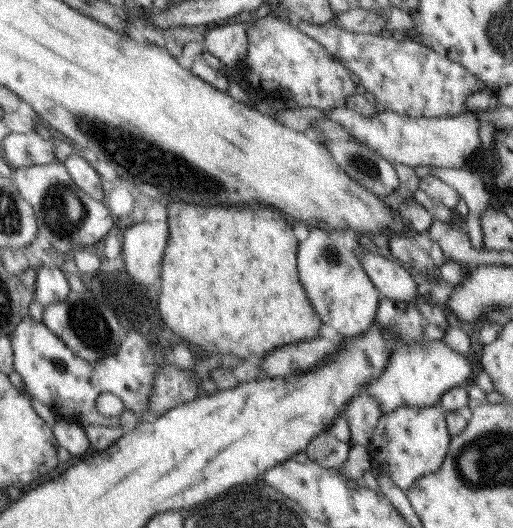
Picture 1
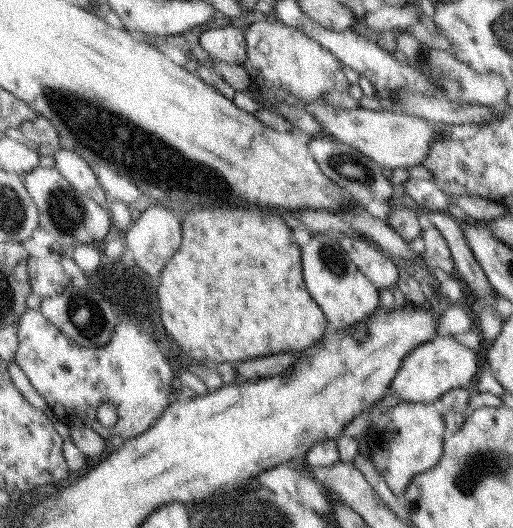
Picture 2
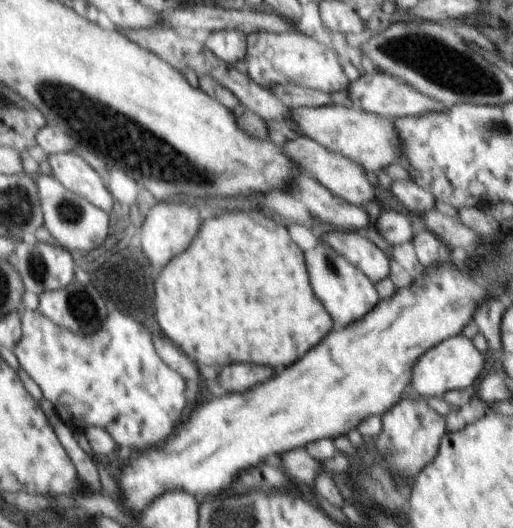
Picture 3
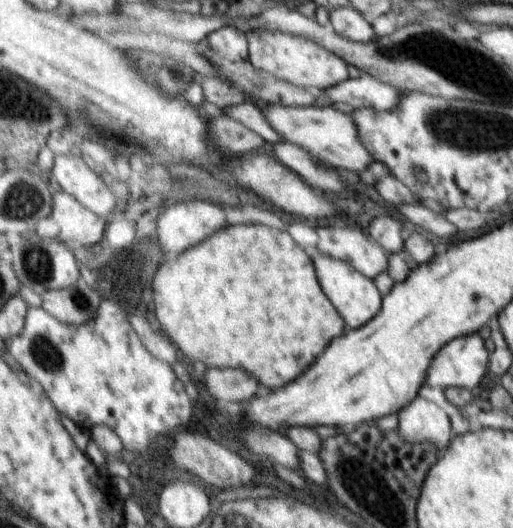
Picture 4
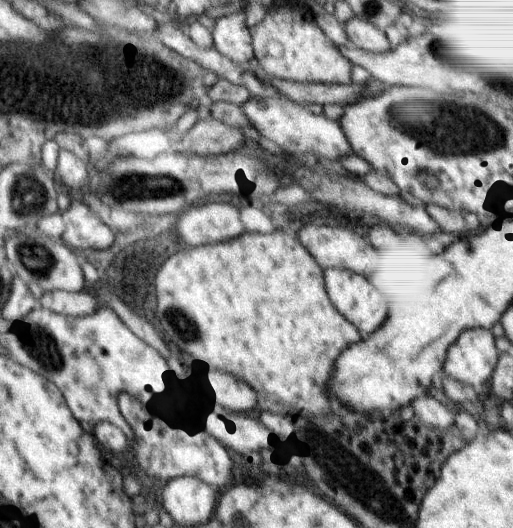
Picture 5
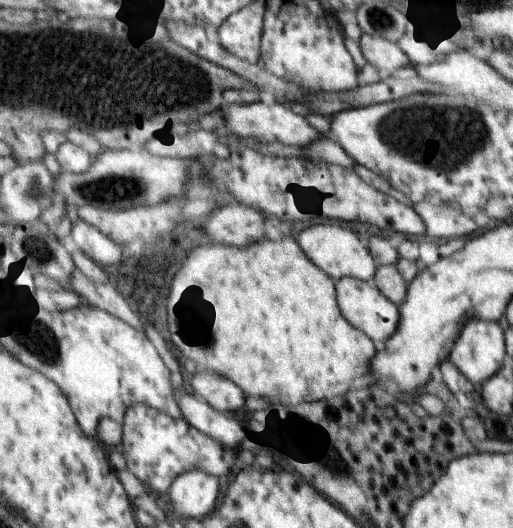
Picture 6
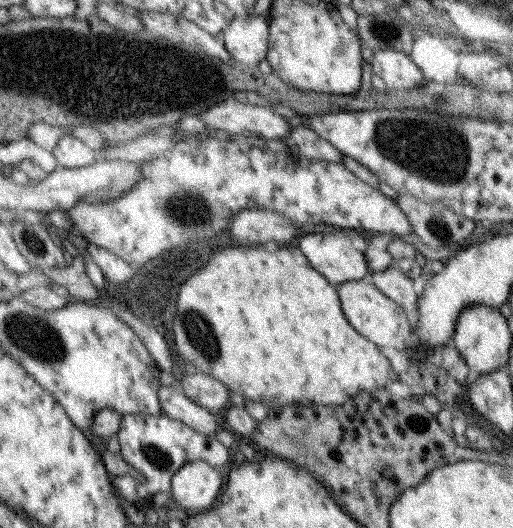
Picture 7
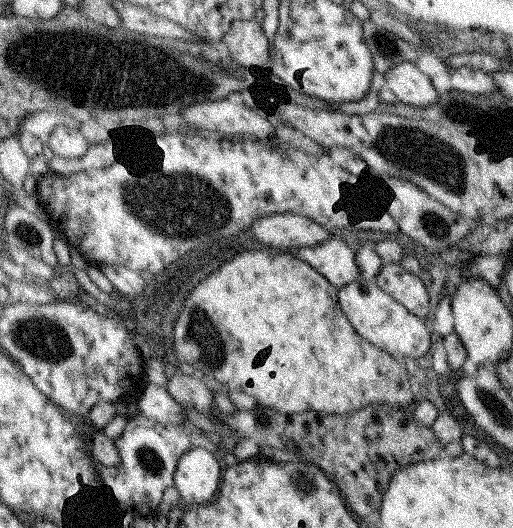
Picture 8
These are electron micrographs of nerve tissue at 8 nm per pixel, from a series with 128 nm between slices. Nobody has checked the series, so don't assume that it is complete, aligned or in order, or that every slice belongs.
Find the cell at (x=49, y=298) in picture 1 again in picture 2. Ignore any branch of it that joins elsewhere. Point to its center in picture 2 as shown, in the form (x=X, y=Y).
(x=48, y=279)

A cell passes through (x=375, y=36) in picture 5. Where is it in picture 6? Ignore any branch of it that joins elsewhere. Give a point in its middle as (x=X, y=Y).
(x=384, y=56)

